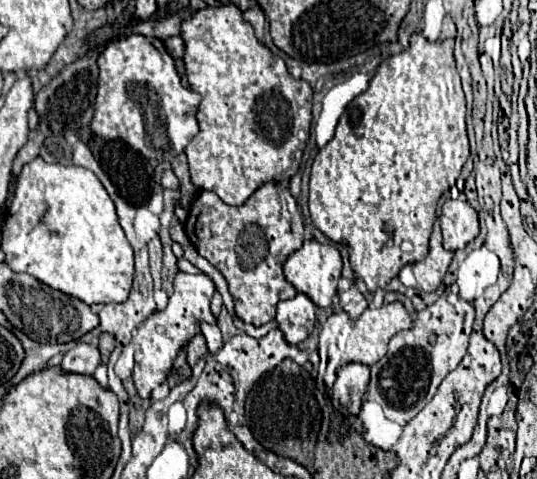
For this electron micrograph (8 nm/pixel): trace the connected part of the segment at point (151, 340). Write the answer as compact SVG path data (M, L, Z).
M177 273L173 281L173 295L169 297L169 303L163 311L153 313L135 333L133 343L135 345L135 369L133 369L133 381L137 387L137 393L141 399L149 399L151 391L159 387L165 377L171 371L173 359L177 357L177 351L189 343L189 339L199 331L199 321L215 323L215 317L209 309L211 297L215 293L215 283L205 273L189 275L189 273Z

